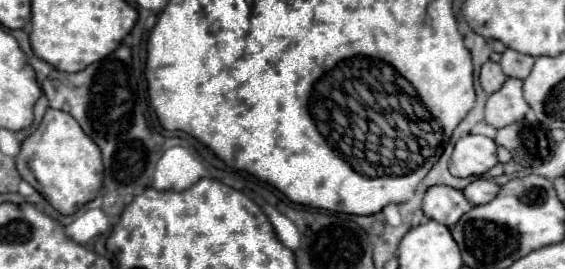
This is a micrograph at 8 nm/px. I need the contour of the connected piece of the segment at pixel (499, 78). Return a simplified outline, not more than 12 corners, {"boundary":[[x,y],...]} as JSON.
{"boundary":[[500,63],[482,65],[480,85],[488,95],[498,91],[506,75]]}

